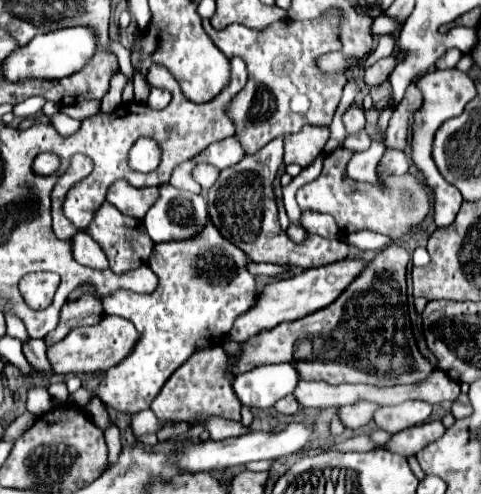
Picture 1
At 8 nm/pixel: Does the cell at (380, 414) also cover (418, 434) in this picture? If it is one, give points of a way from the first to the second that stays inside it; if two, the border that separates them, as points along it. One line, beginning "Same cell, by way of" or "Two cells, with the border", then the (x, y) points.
Two cells, with the border (392, 436), (395, 433), (399, 433), (399, 431), (404, 431), (405, 429), (413, 427), (413, 425), (420, 425), (426, 423), (429, 420)

